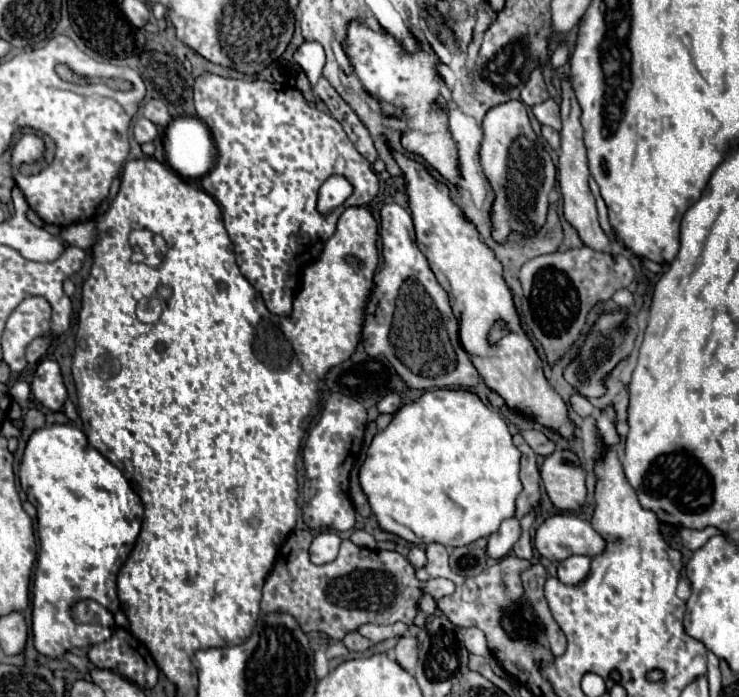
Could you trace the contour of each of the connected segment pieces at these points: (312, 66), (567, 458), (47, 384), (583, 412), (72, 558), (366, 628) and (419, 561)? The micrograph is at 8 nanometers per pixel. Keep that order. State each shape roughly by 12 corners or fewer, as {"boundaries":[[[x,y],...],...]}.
{"boundaries":[[[304,41],[294,61],[304,69],[310,85],[322,77],[324,47]],[[576,451],[544,459],[542,481],[554,507],[580,511],[586,473]],[[40,361],[30,387],[52,411],[68,398],[60,367]],[[572,393],[570,405],[580,417],[594,415],[586,397]],[[72,425],[32,433],[38,653],[106,641],[144,507]],[[362,625],[362,633],[372,643],[404,635],[408,627],[396,625]],[[412,545],[408,561],[414,567],[426,563],[424,547]]]}

